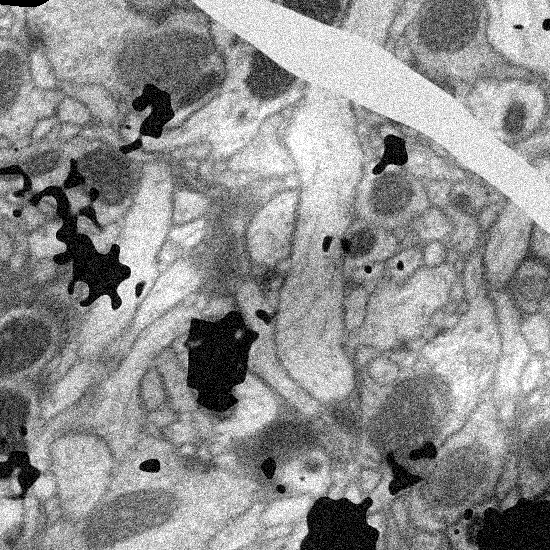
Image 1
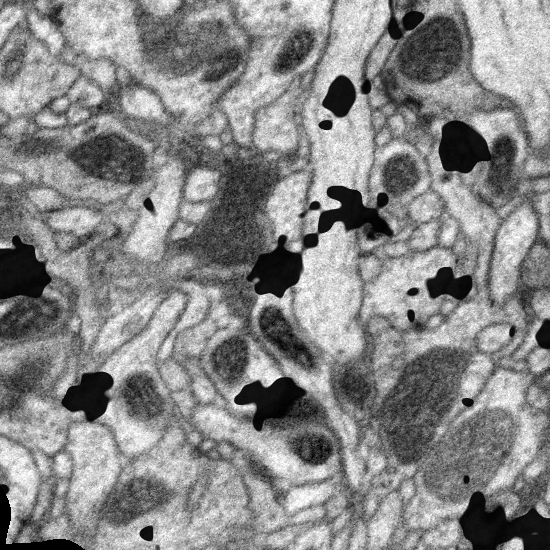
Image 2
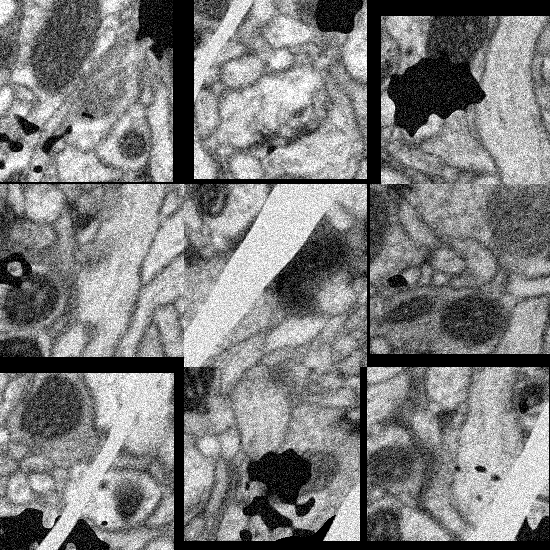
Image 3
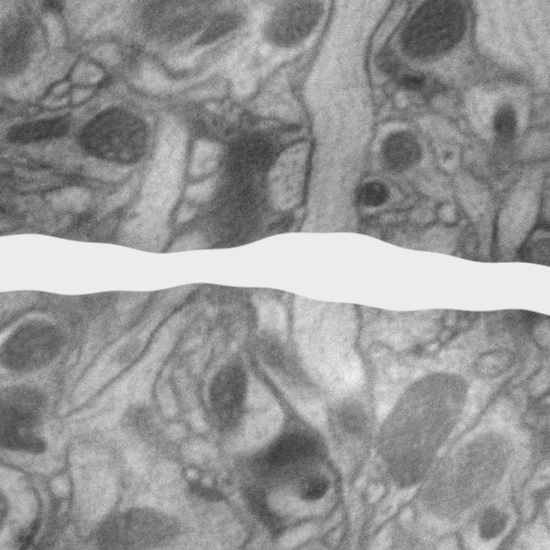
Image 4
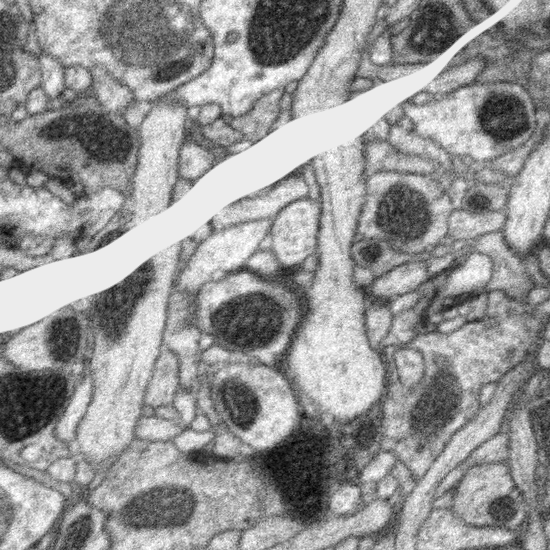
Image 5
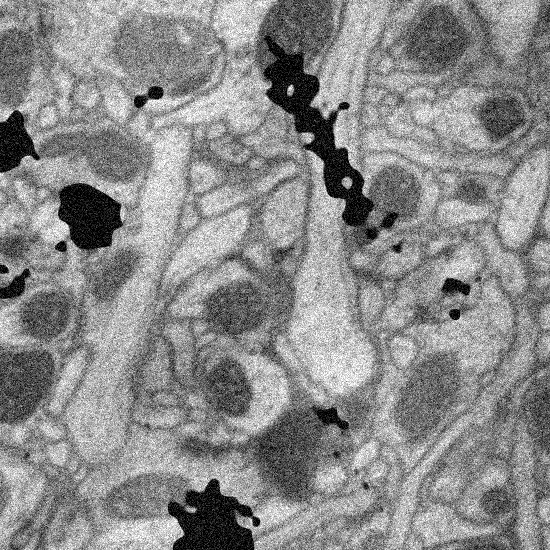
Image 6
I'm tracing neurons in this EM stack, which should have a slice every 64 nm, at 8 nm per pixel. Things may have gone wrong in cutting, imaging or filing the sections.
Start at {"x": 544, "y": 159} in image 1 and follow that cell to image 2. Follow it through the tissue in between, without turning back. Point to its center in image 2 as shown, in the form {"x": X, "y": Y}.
{"x": 521, "y": 231}

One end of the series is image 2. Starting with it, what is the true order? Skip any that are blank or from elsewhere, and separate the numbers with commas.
2, 4, 1, 3, 6, 5

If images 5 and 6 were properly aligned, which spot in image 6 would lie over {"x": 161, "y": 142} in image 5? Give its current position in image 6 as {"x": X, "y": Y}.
{"x": 169, "y": 157}

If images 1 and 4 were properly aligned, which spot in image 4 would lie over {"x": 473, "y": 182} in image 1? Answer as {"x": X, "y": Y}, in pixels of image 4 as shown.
{"x": 483, "y": 149}

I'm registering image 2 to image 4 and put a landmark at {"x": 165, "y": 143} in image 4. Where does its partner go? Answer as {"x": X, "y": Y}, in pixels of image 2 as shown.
{"x": 163, "y": 168}

